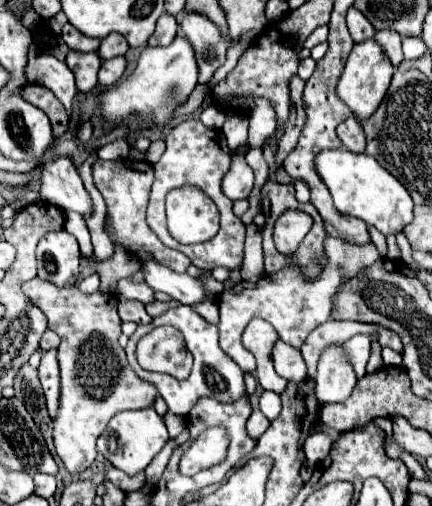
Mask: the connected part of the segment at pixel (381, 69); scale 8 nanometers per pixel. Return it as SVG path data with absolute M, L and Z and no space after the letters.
M365 39L363 43L357 43L353 47L353 51L347 59L343 75L337 85L337 95L339 95L339 99L343 99L349 105L349 109L353 111L355 117L367 119L375 111L375 107L379 107L383 95L387 93L391 75L393 75L393 65L387 59L387 55L383 53L383 49L379 47L379 43L375 39Z

